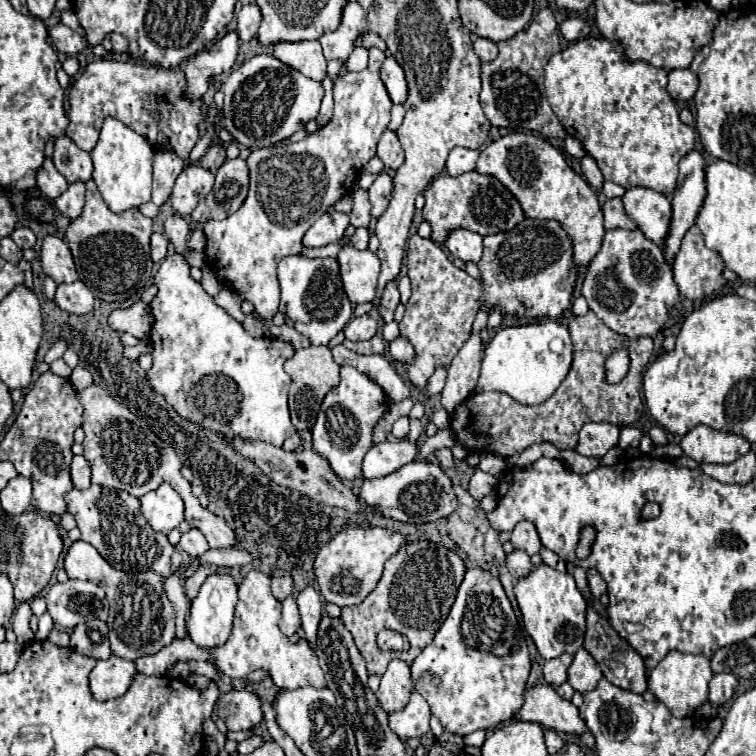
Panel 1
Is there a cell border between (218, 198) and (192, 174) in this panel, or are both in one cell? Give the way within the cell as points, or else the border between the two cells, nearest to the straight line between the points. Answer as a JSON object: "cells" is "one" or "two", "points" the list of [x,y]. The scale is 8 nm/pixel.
{"cells":"two","points":[[188,218],[188,216],[194,211],[194,208],[196,208],[196,206],[206,197],[206,194],[212,191],[213,185],[215,184],[214,174]]}

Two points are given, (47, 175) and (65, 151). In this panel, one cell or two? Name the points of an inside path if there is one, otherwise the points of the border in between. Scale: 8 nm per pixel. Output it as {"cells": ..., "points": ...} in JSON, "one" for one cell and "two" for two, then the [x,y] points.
{"cells":"two","points":[[52,159],[54,166],[56,167],[56,170],[58,170],[58,172],[60,172],[60,174],[64,176],[64,178],[69,182],[69,184]]}

